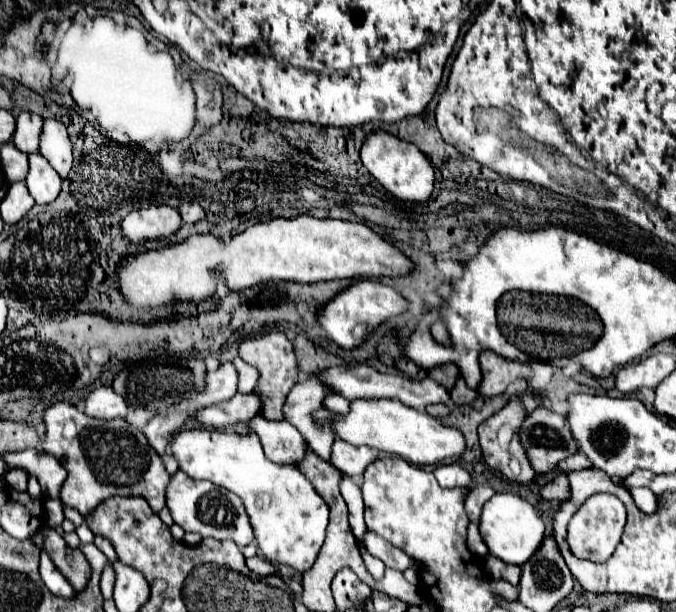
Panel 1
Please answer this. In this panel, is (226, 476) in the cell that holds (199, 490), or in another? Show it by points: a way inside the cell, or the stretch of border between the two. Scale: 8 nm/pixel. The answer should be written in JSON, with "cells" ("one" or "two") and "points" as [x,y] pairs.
{"cells":"two","points":[[179,470],[187,473],[192,479],[211,481],[241,498],[250,516],[250,523],[254,528],[256,543]]}

